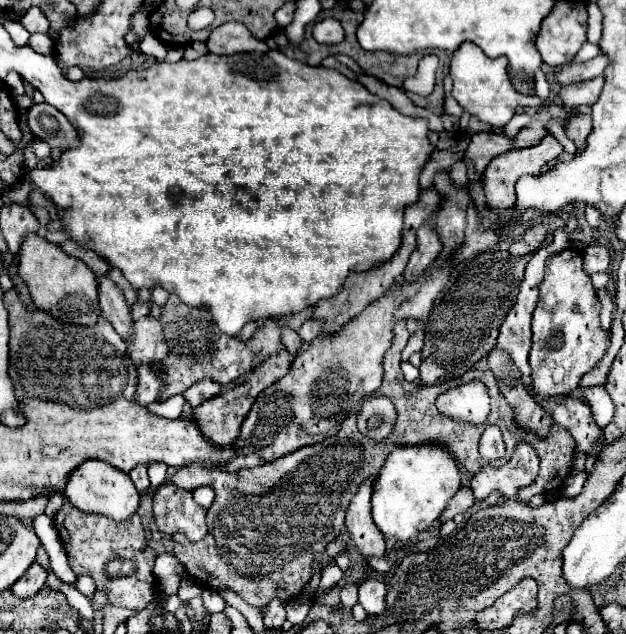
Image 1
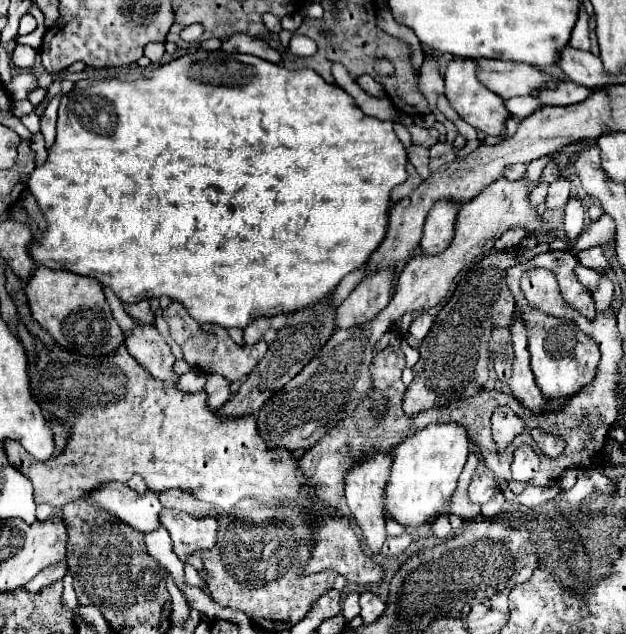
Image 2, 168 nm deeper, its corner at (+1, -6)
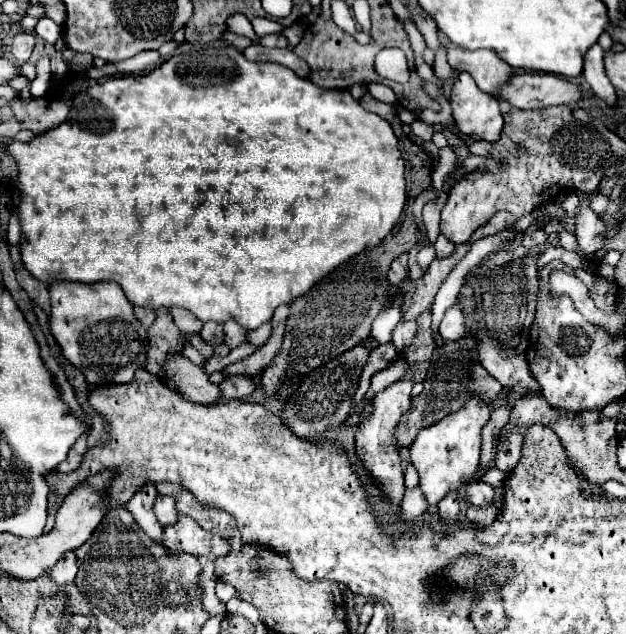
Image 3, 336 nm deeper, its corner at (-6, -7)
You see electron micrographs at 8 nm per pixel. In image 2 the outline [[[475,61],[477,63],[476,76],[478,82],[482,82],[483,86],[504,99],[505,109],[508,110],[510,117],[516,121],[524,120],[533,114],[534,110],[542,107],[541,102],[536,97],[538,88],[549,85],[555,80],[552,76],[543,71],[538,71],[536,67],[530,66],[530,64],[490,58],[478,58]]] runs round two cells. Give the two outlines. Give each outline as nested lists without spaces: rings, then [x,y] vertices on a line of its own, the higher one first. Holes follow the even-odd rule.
[[[478,58],[475,61],[478,82],[482,82],[483,86],[504,100],[536,95],[539,87],[549,85],[555,80],[530,64],[490,58]]]
[[[536,95],[516,96],[504,100],[505,109],[508,110],[510,117],[516,121],[524,120],[527,116],[533,114],[533,111],[542,107],[541,102]]]

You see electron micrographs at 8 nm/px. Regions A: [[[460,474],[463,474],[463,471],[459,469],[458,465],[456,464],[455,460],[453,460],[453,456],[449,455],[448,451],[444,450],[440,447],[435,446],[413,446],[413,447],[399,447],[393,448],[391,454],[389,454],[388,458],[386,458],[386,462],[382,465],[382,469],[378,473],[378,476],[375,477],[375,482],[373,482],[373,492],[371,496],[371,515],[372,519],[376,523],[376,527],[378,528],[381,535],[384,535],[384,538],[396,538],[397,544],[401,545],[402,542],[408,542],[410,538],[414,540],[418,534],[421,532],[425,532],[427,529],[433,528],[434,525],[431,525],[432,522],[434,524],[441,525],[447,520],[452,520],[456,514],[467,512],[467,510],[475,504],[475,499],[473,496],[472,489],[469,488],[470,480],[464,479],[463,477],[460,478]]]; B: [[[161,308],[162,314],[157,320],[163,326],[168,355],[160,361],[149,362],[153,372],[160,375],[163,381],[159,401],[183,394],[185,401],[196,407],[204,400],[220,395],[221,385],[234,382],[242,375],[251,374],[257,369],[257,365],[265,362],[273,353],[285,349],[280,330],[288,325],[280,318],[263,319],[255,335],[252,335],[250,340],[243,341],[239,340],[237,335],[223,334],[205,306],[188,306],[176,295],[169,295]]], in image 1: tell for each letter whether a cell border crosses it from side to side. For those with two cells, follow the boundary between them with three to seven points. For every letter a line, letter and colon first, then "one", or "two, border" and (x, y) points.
A: two, border (462, 479), (458, 490), (443, 508), (437, 522)
B: two, border (220, 385), (213, 379), (200, 379), (183, 395)

